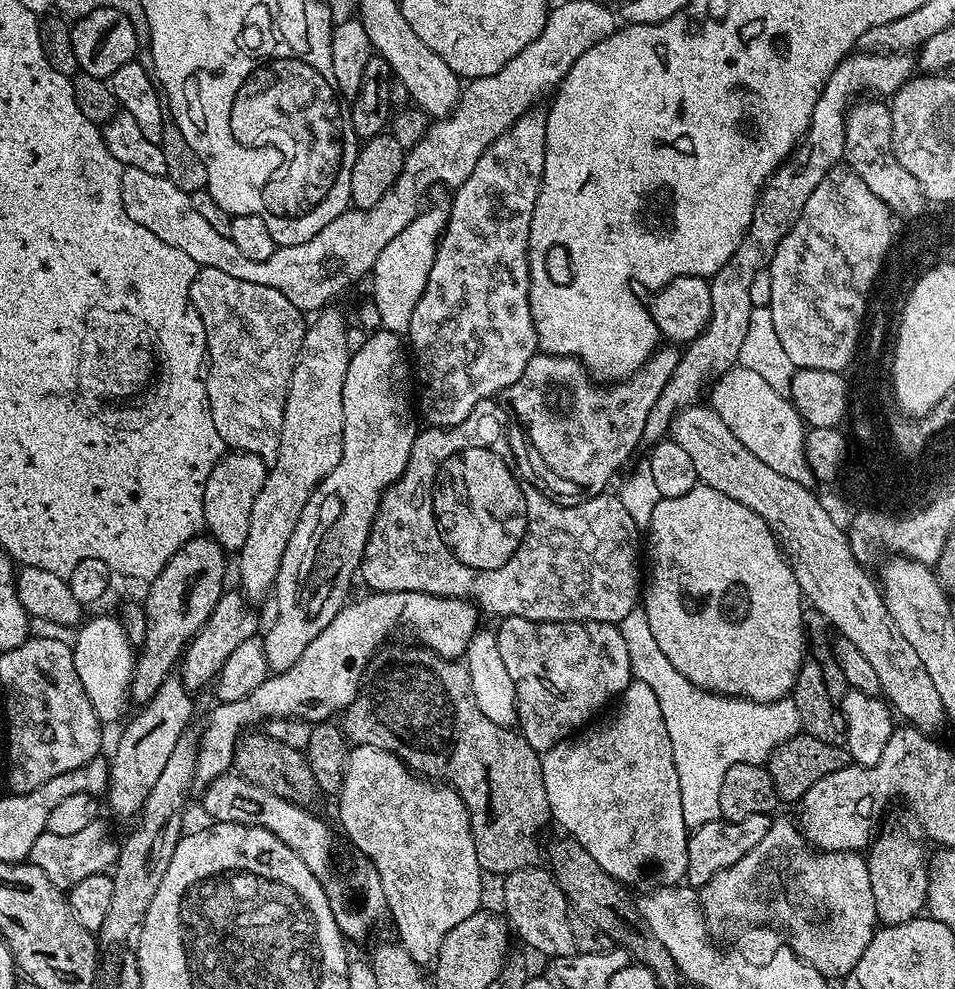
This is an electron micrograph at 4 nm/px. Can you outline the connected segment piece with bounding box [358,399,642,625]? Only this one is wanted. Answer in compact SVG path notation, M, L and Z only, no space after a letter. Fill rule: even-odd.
M495 399L483 400L478 402L478 406L474 406L474 410L470 410L470 414L462 422L458 422L452 428L434 428L431 426L425 427L423 430L417 431L416 437L414 438L414 446L410 450L410 458L406 462L406 470L398 477L397 480L390 485L384 491L383 498L380 499L380 505L376 511L376 517L372 523L372 529L368 535L368 541L366 542L366 550L362 554L360 559L360 571L358 573L359 579L362 581L364 579L365 589L371 590L373 592L430 592L435 596L454 596L457 598L467 598L475 602L481 609L484 608L488 612L493 612L496 615L496 618L503 618L505 616L517 616L518 618L526 618L527 620L541 620L542 622L574 622L575 620L589 620L590 622L606 622L607 624L619 625L619 622L622 618L626 618L626 614L630 614L630 610L634 610L638 606L638 601L642 596L642 576L640 580L640 560L642 564L642 532L639 527L636 526L634 519L630 518L629 511L622 506L619 495L612 494L601 494L590 498L589 500L583 500L581 504L578 505L568 505L568 508L565 512L556 512L556 522L554 522L554 532L504 532L500 528L500 524L488 514L484 502L506 502L508 496L502 496L504 494L504 486L508 484L510 476L502 464L502 458L498 454L510 454L512 453L513 447L512 444L508 442L508 432L504 429L504 424L506 425L506 417L504 415L503 408L500 407L499 403ZM480 526L486 526L488 532L480 532Z

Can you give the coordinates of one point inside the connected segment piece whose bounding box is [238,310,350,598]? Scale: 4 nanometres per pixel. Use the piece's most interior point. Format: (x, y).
(310, 444)

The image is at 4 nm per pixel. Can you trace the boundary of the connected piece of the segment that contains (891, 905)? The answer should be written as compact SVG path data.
M892 832L879 836L871 841L866 852L876 918L884 926L905 924L921 915L925 911L924 904L929 903L930 868L918 841L908 836L895 836Z

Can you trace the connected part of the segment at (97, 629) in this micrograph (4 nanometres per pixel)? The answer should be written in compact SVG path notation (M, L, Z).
M96 616L77 629L72 657L79 681L90 698L92 709L101 723L116 721L129 703L135 651L127 639L120 620L115 616Z

